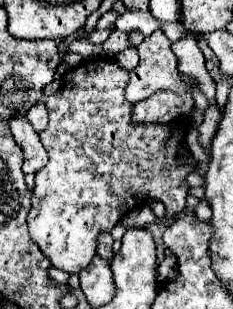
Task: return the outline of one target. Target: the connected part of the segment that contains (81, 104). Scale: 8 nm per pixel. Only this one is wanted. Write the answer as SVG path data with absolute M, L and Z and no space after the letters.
M88 58L84 60L80 66L68 70L68 74L64 74L62 78L62 90L54 96L46 96L46 108L48 108L48 114L50 114L50 122L48 122L48 128L44 132L40 132L40 140L48 152L48 164L36 172L36 186L34 186L34 198L32 198L32 210L28 214L28 230L30 230L30 236L32 240L40 246L40 250L50 258L52 266L56 268L62 268L66 270L68 274L78 274L96 254L96 248L98 248L98 236L100 234L106 234L110 232L124 214L128 214L130 210L142 206L144 202L148 200L160 200L164 206L166 206L166 218L174 220L182 210L184 210L184 204L186 204L186 196L188 196L188 182L186 182L186 176L196 168L196 160L186 152L182 150L182 144L184 144L184 136L188 134L190 130L190 120L186 124L186 118L180 118L180 120L174 120L170 124L158 124L158 122L150 122L150 124L144 124L144 122L134 122L132 120L132 108L134 104L126 100L124 96L124 90L128 86L128 70L108 70L108 58Z

